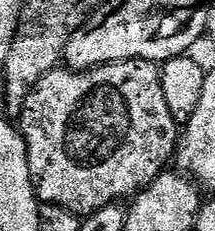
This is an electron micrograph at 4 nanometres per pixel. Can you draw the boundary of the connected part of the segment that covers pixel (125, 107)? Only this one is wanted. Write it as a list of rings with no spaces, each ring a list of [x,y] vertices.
[[[113,61],[109,65],[97,65],[86,71],[72,71],[67,67],[56,67],[41,77],[40,81],[33,86],[31,93],[24,101],[21,110],[21,119],[17,125],[22,130],[25,143],[28,145],[29,171],[32,182],[35,184],[36,195],[40,202],[48,205],[60,205],[70,213],[88,215],[95,210],[111,203],[118,202],[142,193],[148,185],[154,184],[160,177],[159,172],[167,165],[167,160],[176,156],[176,144],[181,134],[180,126],[173,119],[173,111],[169,111],[169,103],[165,103],[165,91],[161,91],[161,79],[159,78],[160,66],[153,61]]]

